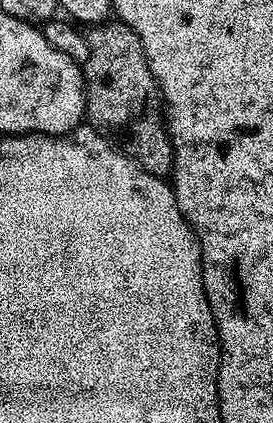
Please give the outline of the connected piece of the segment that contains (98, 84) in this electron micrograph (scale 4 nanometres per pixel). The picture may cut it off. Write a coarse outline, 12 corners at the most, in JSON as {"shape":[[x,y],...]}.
{"shape":[[128,25],[86,30],[86,120],[149,175],[173,167],[159,83]]}

